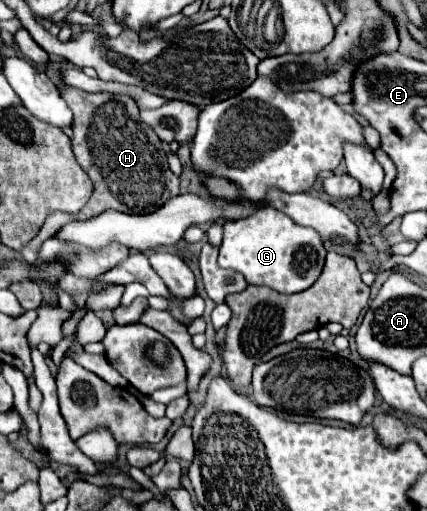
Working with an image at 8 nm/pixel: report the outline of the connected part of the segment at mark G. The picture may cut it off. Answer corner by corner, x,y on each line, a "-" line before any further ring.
262,208
250,218
224,222
224,238
220,244
218,266
244,274
248,284
268,286
280,294
296,294
310,288
324,266
326,248
312,228
304,228
284,212

